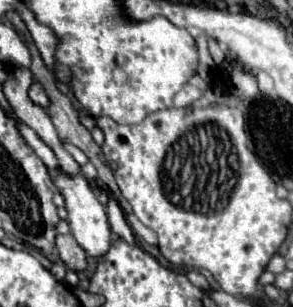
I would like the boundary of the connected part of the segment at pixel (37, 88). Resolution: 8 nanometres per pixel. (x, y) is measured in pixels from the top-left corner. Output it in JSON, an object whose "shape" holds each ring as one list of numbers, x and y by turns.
{"shape":[[33,83,33,85,31,85,29,97,31,97,37,105,41,105,41,107,47,107,47,105,49,105,49,99,47,99,47,95,45,95,45,91,43,91,43,87,41,87,39,83]]}

